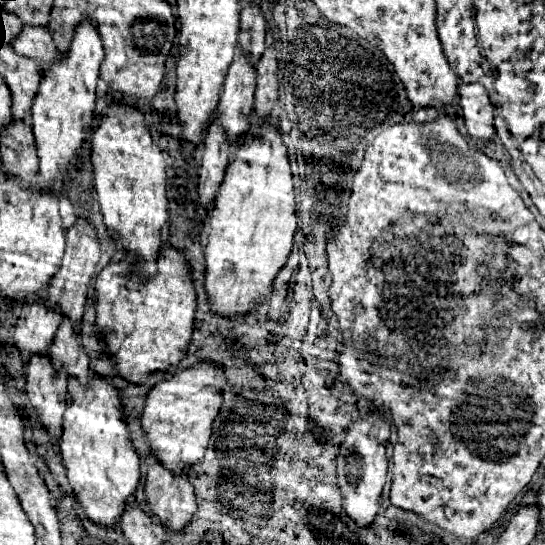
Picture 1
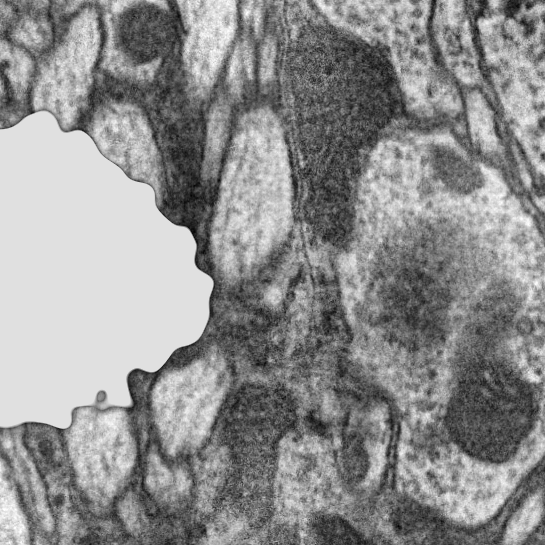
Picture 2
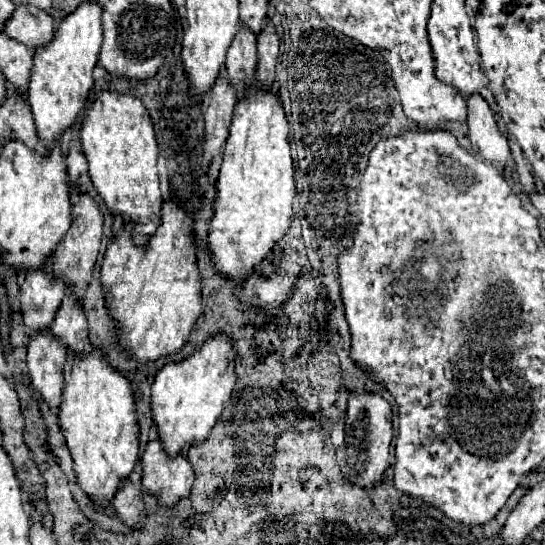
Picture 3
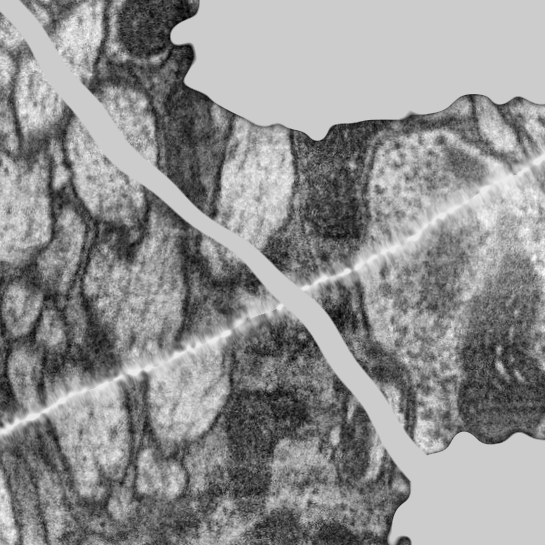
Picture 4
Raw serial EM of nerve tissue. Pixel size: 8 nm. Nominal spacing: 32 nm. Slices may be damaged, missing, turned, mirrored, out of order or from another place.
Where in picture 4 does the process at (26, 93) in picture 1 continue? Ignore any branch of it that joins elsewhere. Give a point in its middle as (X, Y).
(0, 66)

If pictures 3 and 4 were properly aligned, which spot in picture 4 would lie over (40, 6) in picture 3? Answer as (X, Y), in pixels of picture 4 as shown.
(42, 3)

